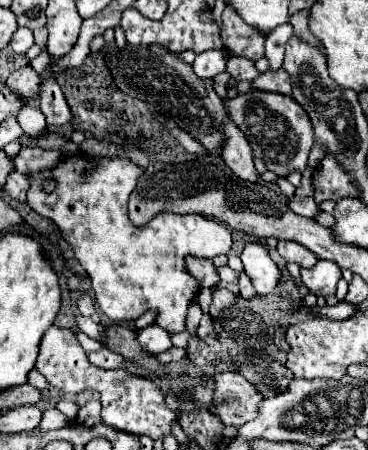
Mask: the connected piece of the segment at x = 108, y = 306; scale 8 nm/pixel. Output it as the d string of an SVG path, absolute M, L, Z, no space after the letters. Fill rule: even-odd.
M84 151L62 155L56 167L30 173L28 205L62 231L76 259L90 275L98 307L112 323L128 323L156 309L156 323L170 333L180 333L184 331L188 305L198 293L198 283L186 271L184 257L228 253L232 235L228 227L202 215L158 213L146 227L134 227L128 219L128 197L142 173L144 169L130 159L88 159ZM48 179L56 183L52 193L44 191Z

